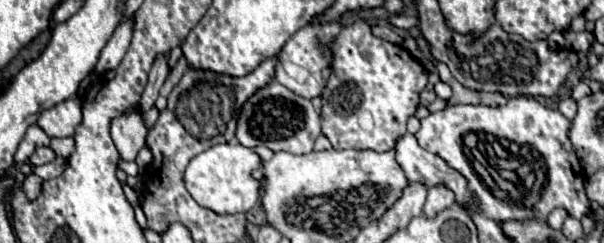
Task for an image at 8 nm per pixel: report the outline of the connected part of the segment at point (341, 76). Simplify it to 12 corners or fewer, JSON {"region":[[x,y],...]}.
{"region":[[364,20],[324,46],[322,134],[390,150],[426,70]]}

